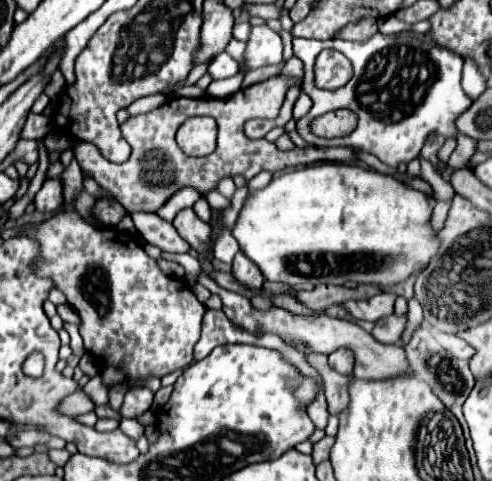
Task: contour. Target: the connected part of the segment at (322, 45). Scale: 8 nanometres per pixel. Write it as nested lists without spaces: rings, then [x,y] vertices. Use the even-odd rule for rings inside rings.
[[[376,33],[366,43],[352,43],[342,39],[292,39],[294,55],[302,59],[304,65],[304,81],[302,91],[314,101],[314,107],[306,117],[298,121],[298,133],[314,147],[328,147],[328,145],[348,145],[358,147],[376,155],[382,163],[396,167],[398,163],[408,163],[418,157],[424,141],[430,133],[442,137],[456,139],[455,151],[451,154],[447,164],[456,169],[468,167],[472,155],[476,153],[476,141],[460,135],[456,131],[456,119],[466,107],[472,103],[460,85],[462,77],[462,59],[430,41],[428,35],[410,33],[410,39],[402,39],[398,35],[382,35]],[[322,49],[334,49],[346,55],[354,65],[354,77],[336,91],[324,91],[314,85],[314,63]],[[336,109],[350,109],[358,115],[358,127],[342,139],[322,139],[310,131],[310,123]]]

